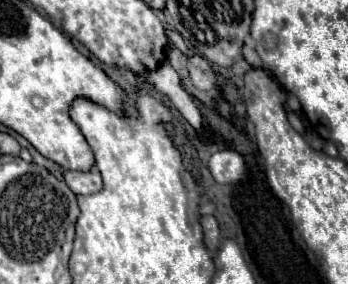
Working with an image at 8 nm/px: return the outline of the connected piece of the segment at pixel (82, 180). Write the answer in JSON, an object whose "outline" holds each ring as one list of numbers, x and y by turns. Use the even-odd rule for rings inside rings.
{"outline":[[90,168,88,172,72,172,72,170,66,170,64,172,64,182,68,184,68,188,74,192,74,194,94,194,102,188,102,178,98,174,96,168]]}

